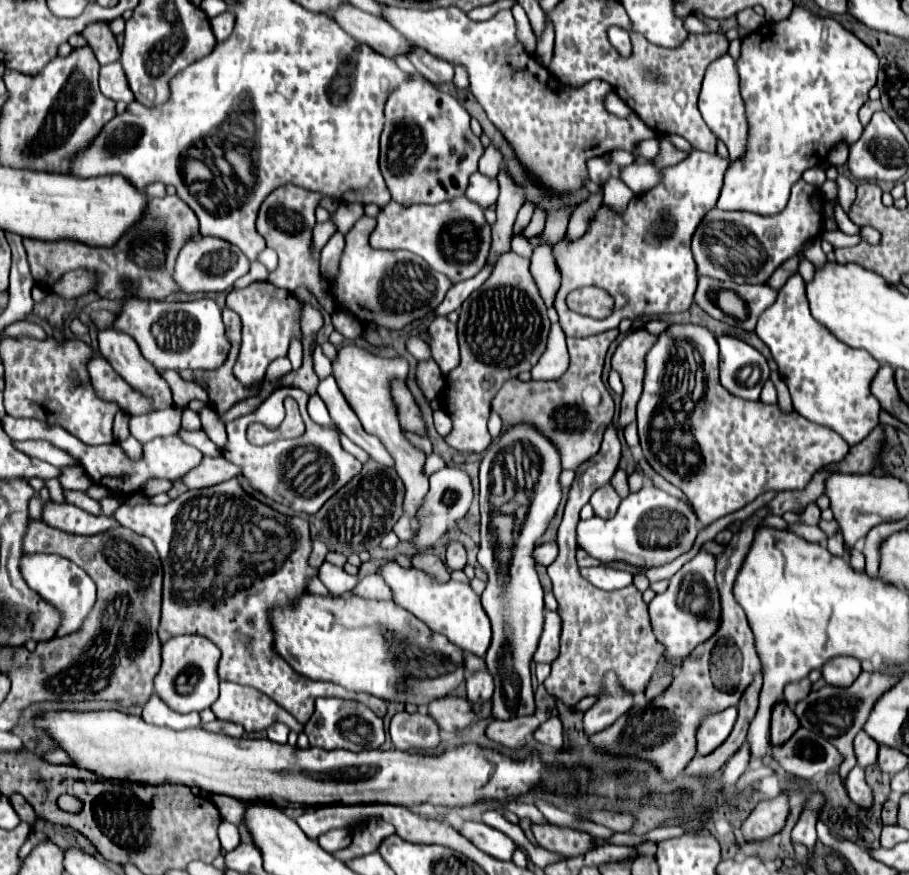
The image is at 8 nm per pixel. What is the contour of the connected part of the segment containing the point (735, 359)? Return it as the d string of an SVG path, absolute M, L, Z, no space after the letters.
M720 336L718 346L722 386L744 400L758 400L764 382L770 378L766 358L756 348L734 336Z

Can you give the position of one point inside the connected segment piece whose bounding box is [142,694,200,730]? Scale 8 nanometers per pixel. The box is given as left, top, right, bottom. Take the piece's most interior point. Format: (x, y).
(155, 712)

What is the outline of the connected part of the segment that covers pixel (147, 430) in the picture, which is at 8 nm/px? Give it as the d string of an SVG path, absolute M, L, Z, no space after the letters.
M160 410L142 416L132 416L130 432L140 442L146 444L158 436L170 436L180 430L180 412L178 410Z

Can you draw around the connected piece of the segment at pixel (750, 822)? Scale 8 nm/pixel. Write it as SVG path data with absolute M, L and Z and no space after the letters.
M780 792L776 798L758 802L756 808L742 822L742 842L760 842L764 838L772 838L772 834L778 834L784 828L788 812L790 804L786 792Z

